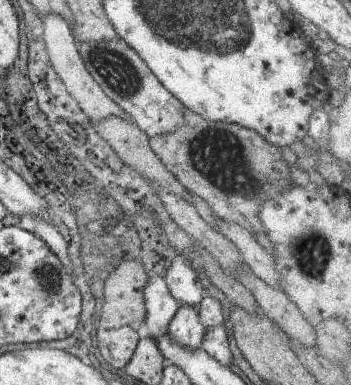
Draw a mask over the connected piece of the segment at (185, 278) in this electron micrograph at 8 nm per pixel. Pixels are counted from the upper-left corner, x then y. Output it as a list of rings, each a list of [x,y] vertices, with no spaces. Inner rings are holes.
[[[188,252],[174,257],[164,278],[170,293],[181,305],[198,307],[206,294],[204,286],[196,276],[196,271],[192,268]]]

